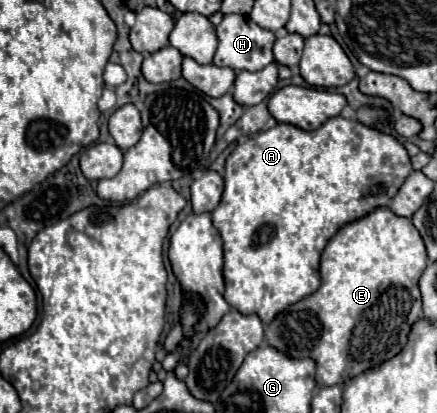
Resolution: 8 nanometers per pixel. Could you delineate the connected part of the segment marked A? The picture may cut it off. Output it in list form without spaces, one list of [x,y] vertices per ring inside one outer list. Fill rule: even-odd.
[[[332,117],[330,121],[326,121],[322,127],[318,127],[316,131],[304,131],[298,129],[294,125],[286,125],[286,123],[278,123],[276,127],[268,129],[268,131],[260,131],[256,135],[252,135],[250,139],[246,139],[244,143],[240,143],[226,159],[226,173],[224,173],[224,195],[220,205],[212,211],[212,223],[218,229],[222,241],[224,241],[224,281],[226,281],[226,291],[224,291],[224,299],[238,309],[244,315],[258,315],[262,319],[262,323],[270,323],[276,313],[284,311],[288,305],[304,299],[306,295],[312,295],[318,287],[320,287],[320,255],[324,251],[324,245],[330,241],[330,237],[334,237],[334,233],[338,229],[342,229],[344,225],[358,221],[362,217],[366,217],[368,213],[372,213],[378,207],[388,207],[388,203],[392,201],[392,197],[398,193],[398,189],[402,187],[402,181],[406,181],[406,177],[412,173],[412,163],[410,163],[410,155],[406,151],[406,147],[388,133],[378,133],[376,129],[370,129],[368,125],[362,125],[360,121],[346,121],[342,117]]]

